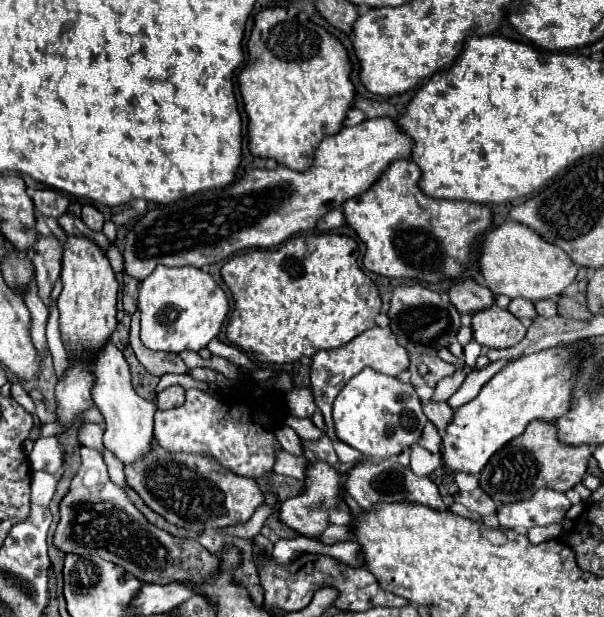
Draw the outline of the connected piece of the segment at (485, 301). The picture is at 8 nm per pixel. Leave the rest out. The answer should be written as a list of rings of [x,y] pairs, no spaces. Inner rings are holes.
[[[460,278],[448,290],[450,302],[462,314],[474,314],[494,304],[494,294],[486,288],[476,284],[472,278]]]

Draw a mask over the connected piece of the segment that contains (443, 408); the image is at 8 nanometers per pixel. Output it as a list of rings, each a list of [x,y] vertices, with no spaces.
[[[422,400],[422,410],[426,414],[426,418],[440,430],[440,434],[444,434],[448,422],[452,420],[452,408],[446,402],[434,402],[434,400]]]

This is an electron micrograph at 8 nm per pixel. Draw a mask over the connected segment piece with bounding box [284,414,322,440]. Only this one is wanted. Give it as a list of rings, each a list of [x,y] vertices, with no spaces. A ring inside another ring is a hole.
[[[288,414],[288,416],[284,416],[284,424],[290,426],[290,428],[294,428],[296,434],[300,438],[304,438],[304,440],[318,440],[322,436],[322,432],[314,426],[314,422],[310,418],[302,420],[302,418],[296,418],[296,416]]]

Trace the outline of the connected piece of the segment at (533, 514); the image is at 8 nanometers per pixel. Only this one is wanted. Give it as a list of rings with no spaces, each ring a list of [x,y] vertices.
[[[540,488],[530,500],[506,504],[498,510],[498,522],[502,528],[528,530],[534,526],[548,526],[552,522],[562,522],[570,500],[564,492],[550,488]]]

